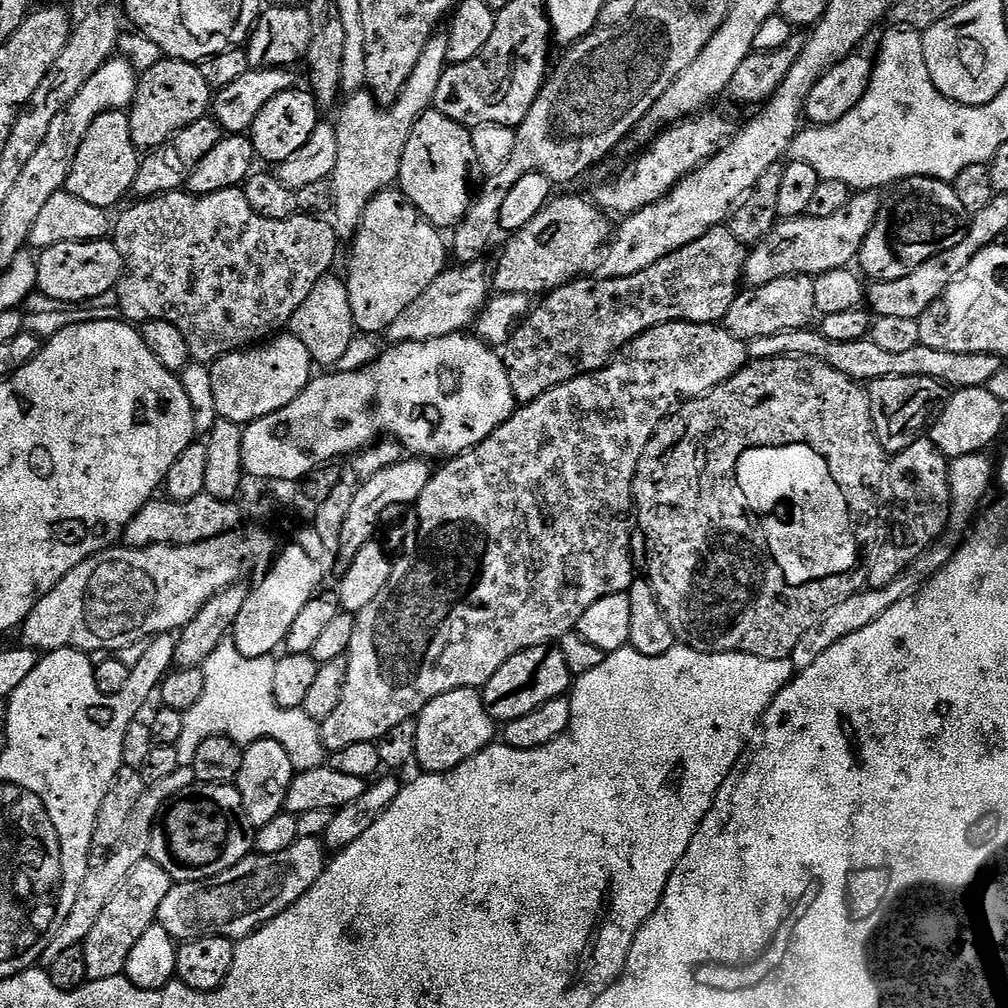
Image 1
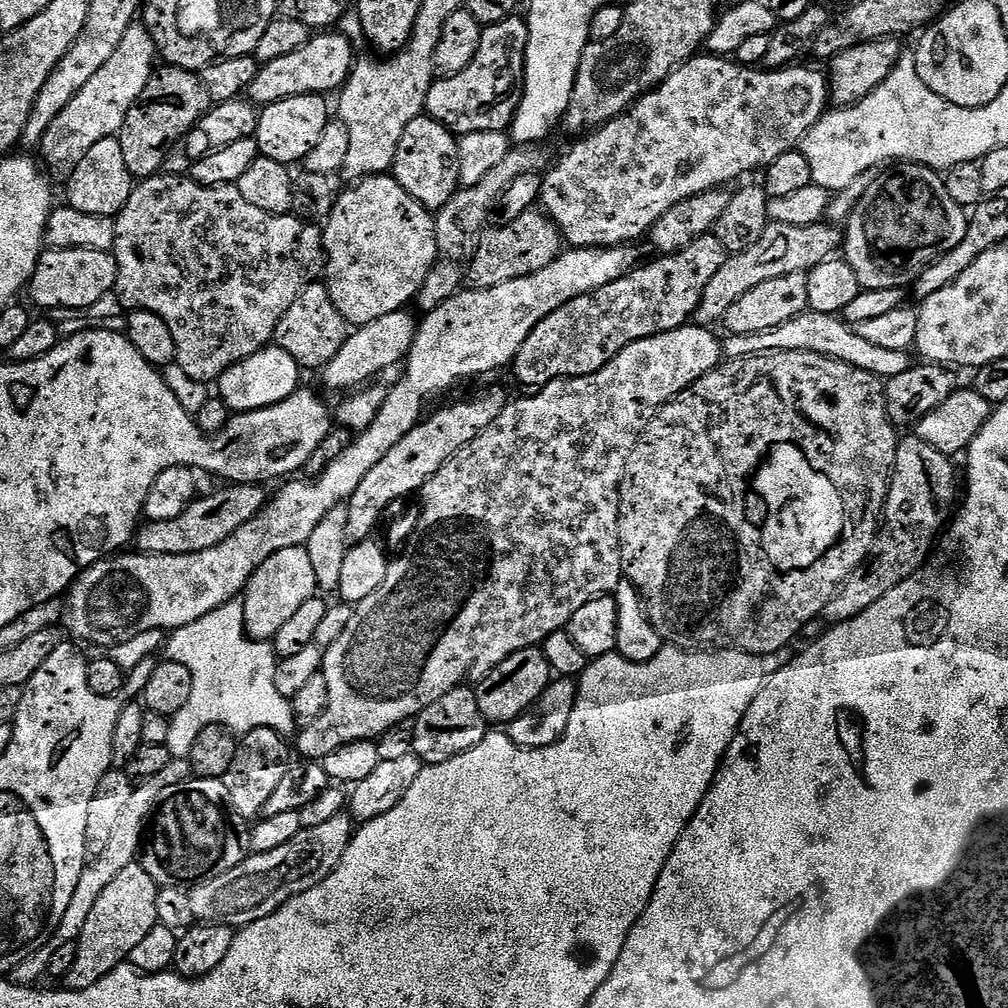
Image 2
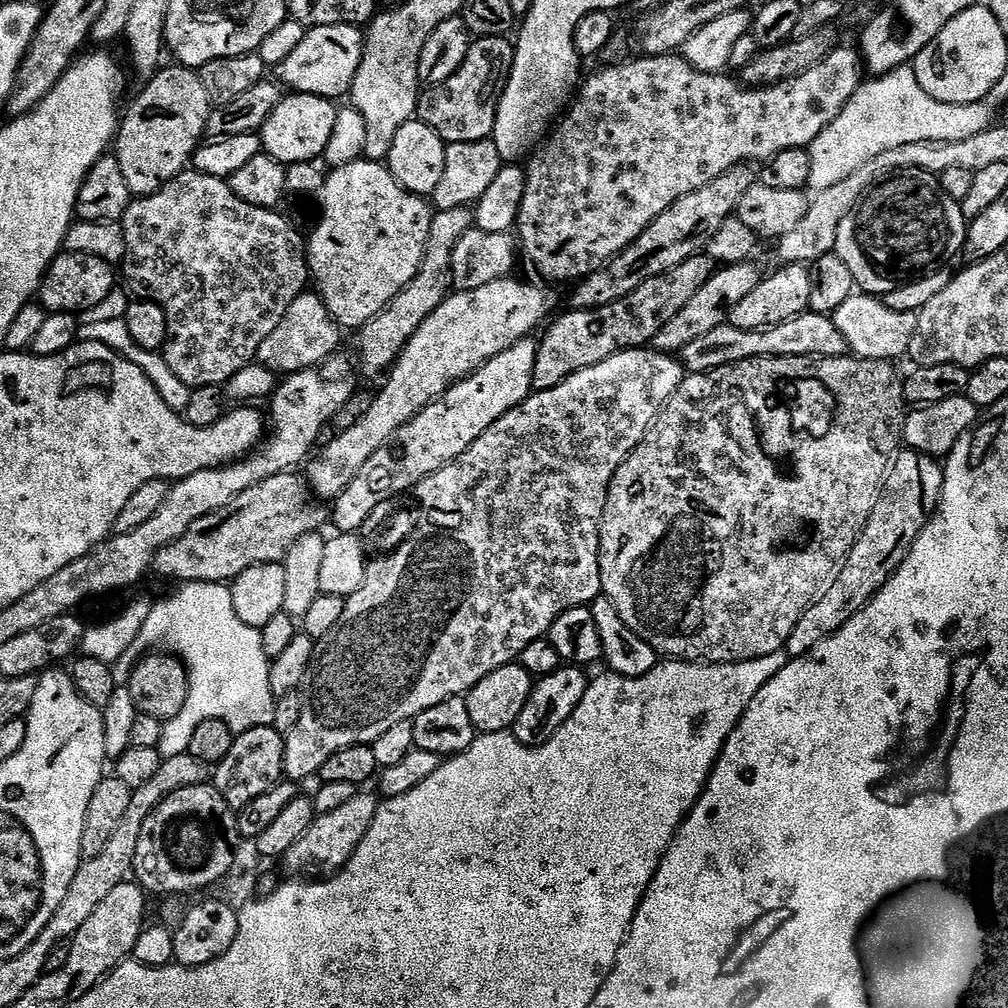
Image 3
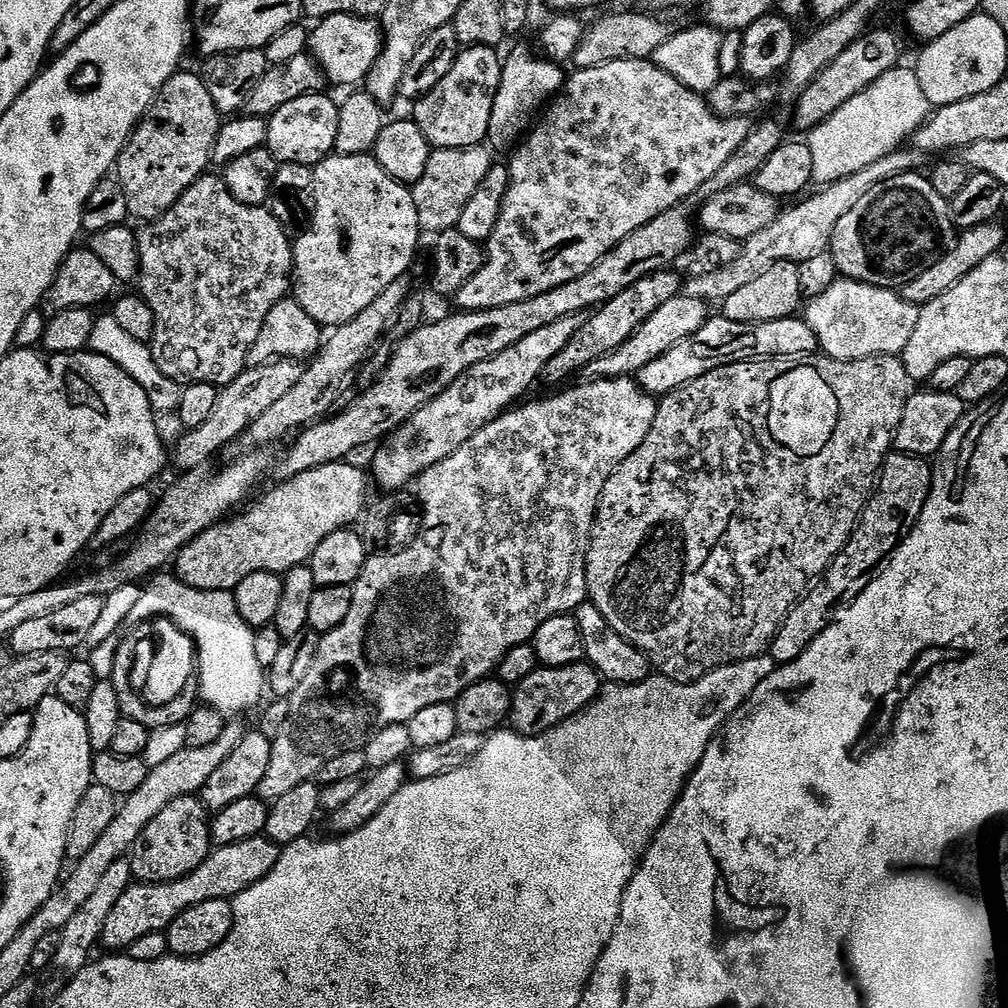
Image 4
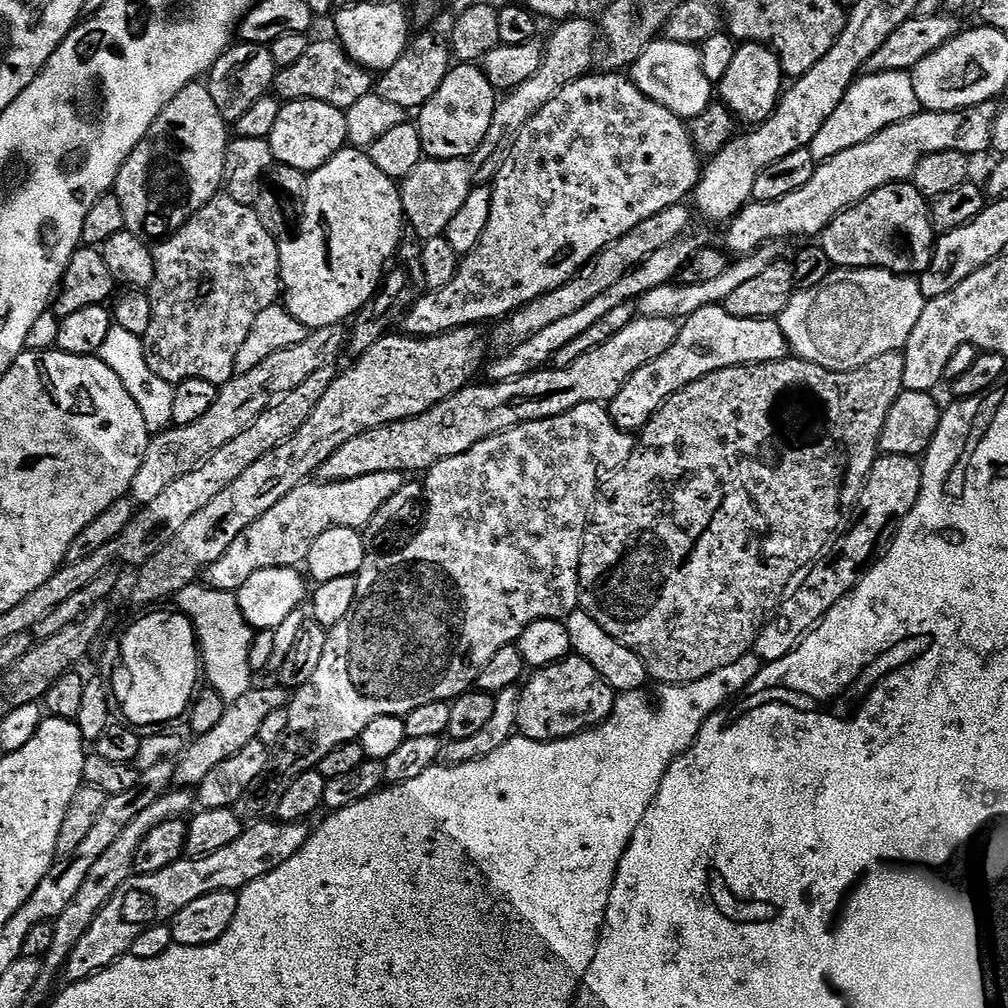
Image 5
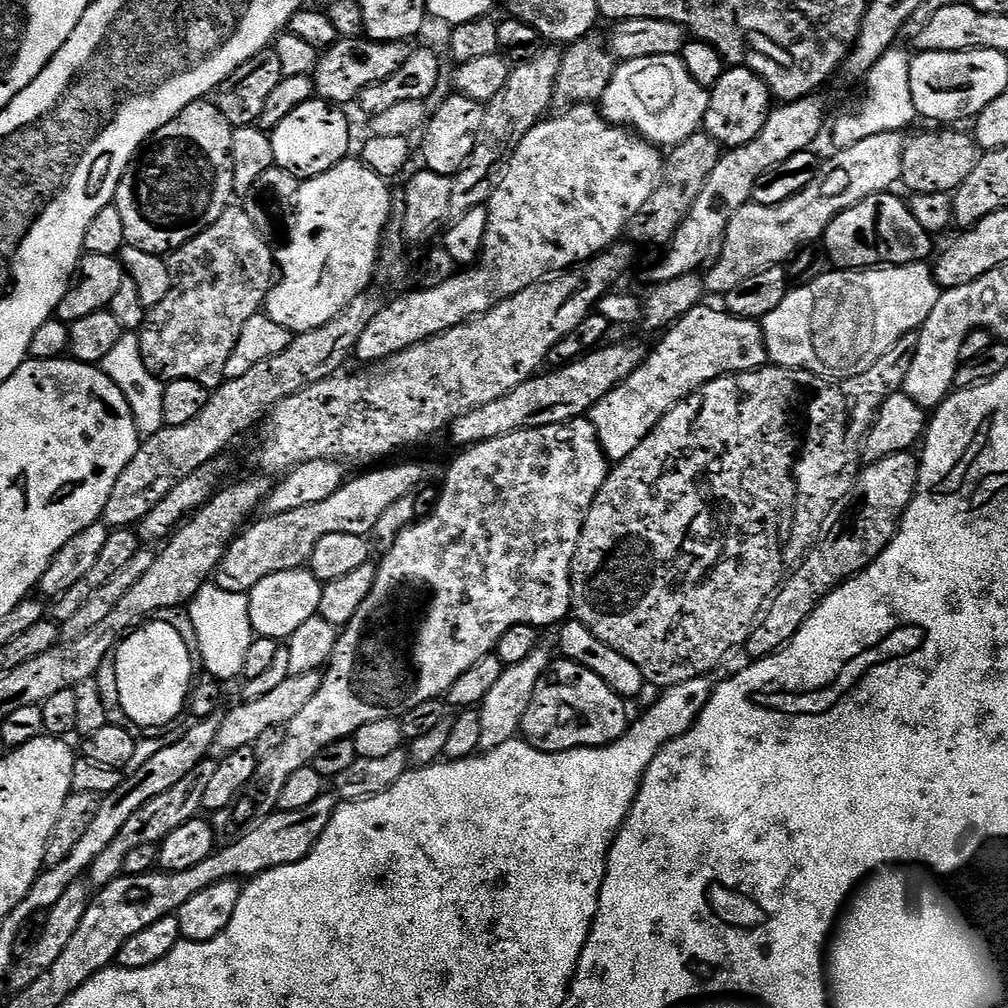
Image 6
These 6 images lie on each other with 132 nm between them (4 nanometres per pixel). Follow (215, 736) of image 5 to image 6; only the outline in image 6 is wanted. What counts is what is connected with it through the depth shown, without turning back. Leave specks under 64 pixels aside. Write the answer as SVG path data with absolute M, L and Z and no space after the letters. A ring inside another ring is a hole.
M320 672L290 675L270 693L253 700L245 699L241 702L242 704L234 705L228 713L225 711L218 728L215 751L223 754L251 748L256 743L256 739L261 737L267 729L271 729L273 726L288 725L294 718L294 714L300 713L306 707L306 702L310 702L310 698L314 698L314 694L318 694L321 679Z

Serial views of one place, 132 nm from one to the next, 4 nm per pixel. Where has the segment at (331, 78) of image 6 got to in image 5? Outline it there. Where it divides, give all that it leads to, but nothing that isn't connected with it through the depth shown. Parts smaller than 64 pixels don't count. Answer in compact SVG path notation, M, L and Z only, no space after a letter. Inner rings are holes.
M329 38L329 40L313 39L308 45L306 54L294 62L294 66L286 66L276 73L276 83L274 92L281 101L289 100L317 100L326 102L335 108L347 110L354 106L361 98L373 95L374 76L367 68L354 62L350 54L342 47L339 40Z

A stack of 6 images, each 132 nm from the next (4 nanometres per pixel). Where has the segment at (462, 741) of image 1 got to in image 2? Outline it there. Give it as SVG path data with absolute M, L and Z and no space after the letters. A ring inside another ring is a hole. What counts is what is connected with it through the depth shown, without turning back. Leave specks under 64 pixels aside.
M461 686L438 698L438 702L426 706L426 710L422 710L420 715L415 717L412 750L425 765L441 764L478 746L489 731L488 721L484 719L482 710L478 710L475 691L471 687Z

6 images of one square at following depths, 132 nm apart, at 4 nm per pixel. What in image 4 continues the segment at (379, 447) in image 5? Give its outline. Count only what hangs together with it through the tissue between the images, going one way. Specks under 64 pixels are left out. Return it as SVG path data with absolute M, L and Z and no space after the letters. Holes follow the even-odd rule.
M683 294L670 298L670 302L665 302L660 309L654 310L654 314L650 314L650 318L646 318L646 322L642 322L642 326L638 326L636 333L630 338L626 338L626 342L622 346L618 346L618 350L595 360L586 369L587 375L602 380L613 380L619 376L635 377L646 366L650 366L650 362L654 362L654 358L662 358L662 354L666 354L666 350L678 346L678 342L690 338L690 334L697 332L710 319L708 308L709 305L705 301Z

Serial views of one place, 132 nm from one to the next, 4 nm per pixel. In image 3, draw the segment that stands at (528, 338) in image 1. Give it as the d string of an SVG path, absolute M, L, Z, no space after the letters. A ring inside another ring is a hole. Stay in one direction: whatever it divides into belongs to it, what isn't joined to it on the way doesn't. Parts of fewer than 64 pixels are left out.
M697 254L668 272L642 282L642 286L634 289L629 296L613 304L590 310L568 310L565 316L558 317L556 321L553 319L543 329L544 337L538 340L533 389L545 392L570 378L570 374L598 366L598 362L606 362L606 358L614 354L628 348L651 345L666 322L670 322L670 318L674 318L674 314L678 314L678 310L682 310L682 306L686 306L686 302L690 302L690 298L694 298L702 286L706 286L717 268L711 256Z

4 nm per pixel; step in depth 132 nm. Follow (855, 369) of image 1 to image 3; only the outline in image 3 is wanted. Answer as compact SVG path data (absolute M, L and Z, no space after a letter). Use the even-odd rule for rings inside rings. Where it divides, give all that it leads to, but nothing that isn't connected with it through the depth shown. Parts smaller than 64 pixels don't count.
M814 311L803 312L800 316L790 318L773 328L762 330L738 330L725 322L710 334L702 334L702 338L694 338L682 350L682 363L689 373L712 372L727 364L737 364L750 358L763 356L810 356L832 357L849 355L846 338L836 328L835 319Z

